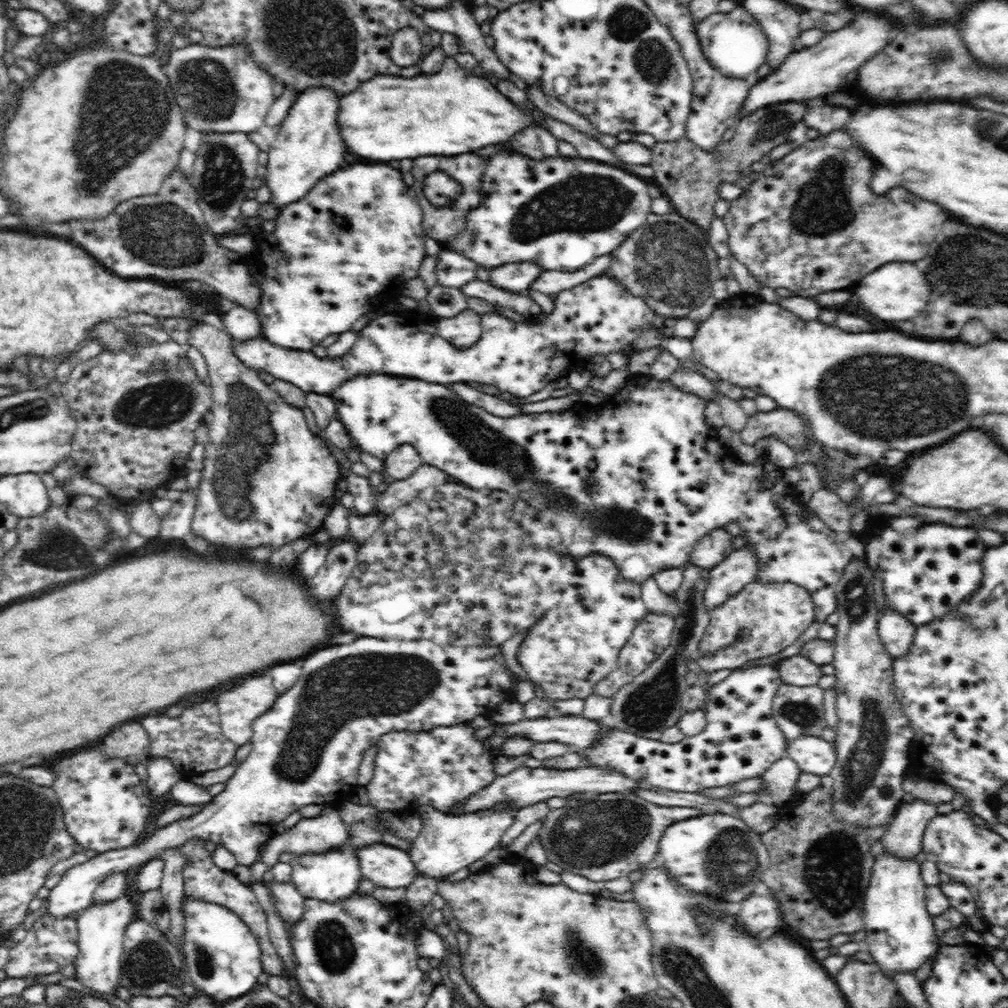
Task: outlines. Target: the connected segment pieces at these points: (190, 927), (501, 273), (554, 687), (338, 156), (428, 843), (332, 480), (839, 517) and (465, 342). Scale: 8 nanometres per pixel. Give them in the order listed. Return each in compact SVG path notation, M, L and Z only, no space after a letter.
M192 895L183 899L181 909L185 926L181 952L188 967L187 980L218 1006L250 993L258 985L263 965L258 939L248 925L224 905L194 899Z
M504 264L490 269L489 282L512 293L524 293L542 274L538 264Z
M598 553L576 562L572 582L564 590L558 608L552 608L544 618L530 628L517 650L516 658L529 678L542 687L550 700L586 699L594 693L596 684L615 669L622 647L628 642L634 628L647 613L642 600L640 583L624 579L610 557Z
M308 87L297 94L280 123L280 131L263 157L266 167L264 183L272 194L270 202L278 209L304 198L323 176L332 174L344 164L346 143L336 119L340 98L341 95L330 87Z
M422 804L416 812L421 816L423 828L420 834L411 841L408 850L418 875L436 877L444 880L449 874L467 868L475 860L480 860L493 848L496 848L502 840L502 836L514 823L514 809L484 809L464 814L464 816L452 816Z
M198 321L189 326L189 337L188 344L198 348L205 358L215 406L207 425L210 436L203 443L205 452L192 533L218 548L240 550L262 544L280 548L286 542L324 528L325 518L336 504L334 491L341 477L340 463L326 447L325 439L312 433L299 408L289 405L268 387L257 371L241 363L233 351L234 340L226 332Z
M824 487L814 492L806 507L816 515L832 532L850 531L852 511L836 491Z
M467 308L459 315L436 321L440 336L450 342L456 349L472 348L481 338L481 316Z

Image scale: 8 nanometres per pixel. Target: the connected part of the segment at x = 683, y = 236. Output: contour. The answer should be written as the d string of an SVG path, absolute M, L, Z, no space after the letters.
M676 212L664 215L651 213L643 226L632 232L632 235L616 248L612 260L613 264L607 270L608 274L624 285L626 291L644 297L648 308L655 309L663 317L687 317L693 307L700 306L708 300L711 295L711 285L718 276L716 269L718 260L709 244L709 234Z

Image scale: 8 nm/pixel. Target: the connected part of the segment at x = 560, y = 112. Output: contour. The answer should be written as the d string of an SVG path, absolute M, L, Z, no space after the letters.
M528 85L525 88L525 93L530 101L533 102L544 114L556 118L570 126L574 127L578 132L588 135L596 139L596 136L600 136L600 129L592 126L590 119L586 119L586 116L560 102L560 100L546 95L540 85Z

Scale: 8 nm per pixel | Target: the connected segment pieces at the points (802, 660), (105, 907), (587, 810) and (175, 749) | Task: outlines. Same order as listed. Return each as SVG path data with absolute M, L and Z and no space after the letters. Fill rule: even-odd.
M800 654L782 659L776 667L783 683L794 686L816 686L823 675L822 666Z
M125 892L122 896L119 896L116 900L107 903L92 903L88 908L79 911L77 918L78 929L78 946L79 953L75 959L75 978L78 979L82 985L87 986L101 994L115 995L115 990L122 986L120 980L120 968L121 966L121 954L124 950L124 934L126 927L132 921L137 918L137 912L139 905L134 899L135 893Z
M598 793L596 798L591 799L584 796L571 797L567 799L564 807L551 809L544 819L538 837L549 861L558 864L564 871L580 874L594 882L600 882L600 880L627 877L632 871L642 868L654 858L657 849L660 848L660 836L668 826L680 820L688 820L688 818L704 816L704 814L706 813L699 808L658 806L634 794L630 798L628 796L620 798L611 793Z
M202 702L196 706L190 706L176 719L152 715L145 716L140 722L150 739L148 761L156 760L156 758L170 758L174 767L186 777L231 764L240 747L233 744L222 733L216 702Z

